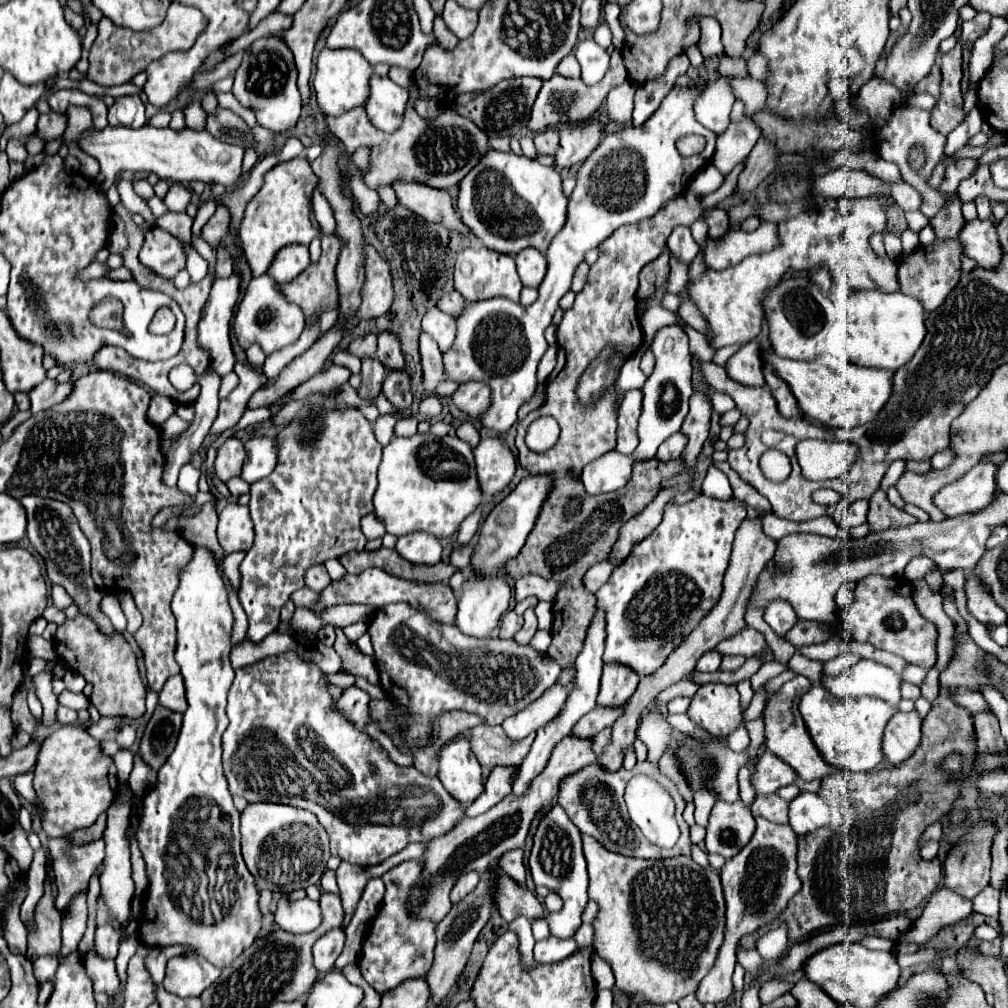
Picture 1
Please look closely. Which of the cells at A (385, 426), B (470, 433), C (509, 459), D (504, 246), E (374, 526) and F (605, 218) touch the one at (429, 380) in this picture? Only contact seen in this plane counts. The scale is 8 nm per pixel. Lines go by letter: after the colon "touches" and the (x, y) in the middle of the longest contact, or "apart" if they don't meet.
A: apart
B: apart
C: apart
D: apart
E: apart
F: touches (443, 367)

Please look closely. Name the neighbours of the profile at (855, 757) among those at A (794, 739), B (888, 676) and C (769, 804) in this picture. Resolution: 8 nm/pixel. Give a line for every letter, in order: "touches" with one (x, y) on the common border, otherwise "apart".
A: touches (809, 733)
B: touches (857, 697)
C: apart

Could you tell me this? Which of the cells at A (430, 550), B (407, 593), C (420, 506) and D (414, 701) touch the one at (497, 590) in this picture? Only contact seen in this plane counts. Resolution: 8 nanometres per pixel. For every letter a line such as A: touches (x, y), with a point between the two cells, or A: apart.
A: apart
B: touches (456, 610)
C: apart
D: touches (471, 635)

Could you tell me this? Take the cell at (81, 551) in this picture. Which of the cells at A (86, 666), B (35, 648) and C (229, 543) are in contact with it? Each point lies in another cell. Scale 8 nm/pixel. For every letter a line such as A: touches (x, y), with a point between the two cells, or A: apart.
A: touches (97, 625)
B: apart
C: apart

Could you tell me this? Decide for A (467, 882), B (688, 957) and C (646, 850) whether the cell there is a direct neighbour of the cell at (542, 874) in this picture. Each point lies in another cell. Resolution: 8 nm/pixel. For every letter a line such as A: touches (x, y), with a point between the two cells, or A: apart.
A: apart
B: touches (586, 866)
C: touches (569, 817)

